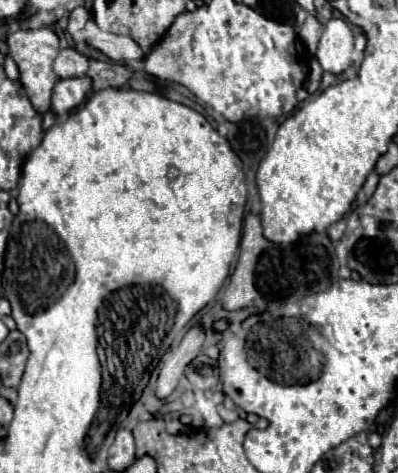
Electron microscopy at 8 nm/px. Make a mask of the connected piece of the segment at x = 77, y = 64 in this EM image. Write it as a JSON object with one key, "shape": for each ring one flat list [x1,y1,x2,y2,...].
{"shape":[[64,48,54,62,54,72,58,74,58,78,84,76,88,72,88,62,88,56,78,52,76,48]]}

